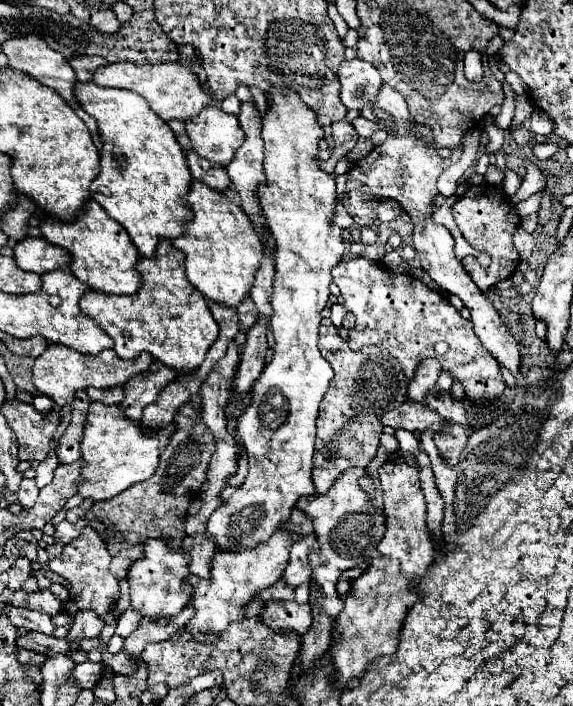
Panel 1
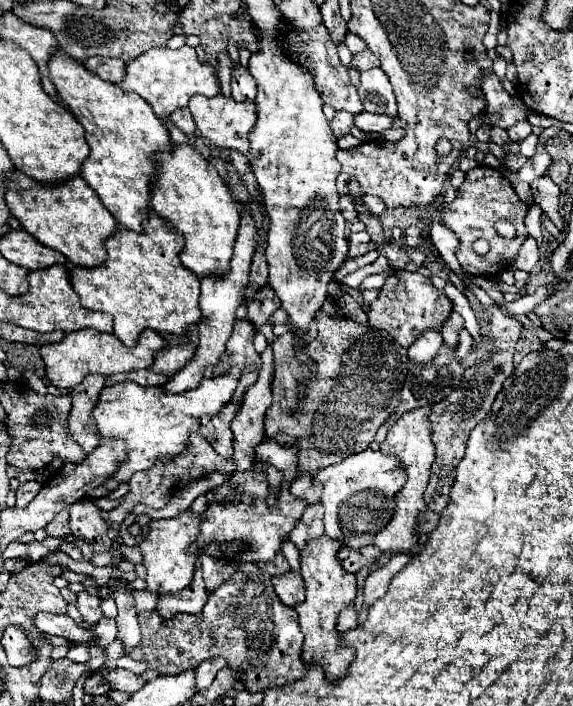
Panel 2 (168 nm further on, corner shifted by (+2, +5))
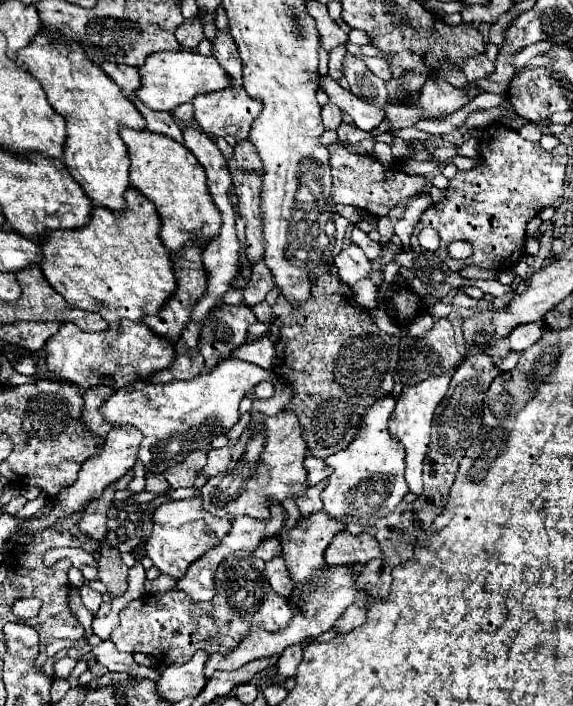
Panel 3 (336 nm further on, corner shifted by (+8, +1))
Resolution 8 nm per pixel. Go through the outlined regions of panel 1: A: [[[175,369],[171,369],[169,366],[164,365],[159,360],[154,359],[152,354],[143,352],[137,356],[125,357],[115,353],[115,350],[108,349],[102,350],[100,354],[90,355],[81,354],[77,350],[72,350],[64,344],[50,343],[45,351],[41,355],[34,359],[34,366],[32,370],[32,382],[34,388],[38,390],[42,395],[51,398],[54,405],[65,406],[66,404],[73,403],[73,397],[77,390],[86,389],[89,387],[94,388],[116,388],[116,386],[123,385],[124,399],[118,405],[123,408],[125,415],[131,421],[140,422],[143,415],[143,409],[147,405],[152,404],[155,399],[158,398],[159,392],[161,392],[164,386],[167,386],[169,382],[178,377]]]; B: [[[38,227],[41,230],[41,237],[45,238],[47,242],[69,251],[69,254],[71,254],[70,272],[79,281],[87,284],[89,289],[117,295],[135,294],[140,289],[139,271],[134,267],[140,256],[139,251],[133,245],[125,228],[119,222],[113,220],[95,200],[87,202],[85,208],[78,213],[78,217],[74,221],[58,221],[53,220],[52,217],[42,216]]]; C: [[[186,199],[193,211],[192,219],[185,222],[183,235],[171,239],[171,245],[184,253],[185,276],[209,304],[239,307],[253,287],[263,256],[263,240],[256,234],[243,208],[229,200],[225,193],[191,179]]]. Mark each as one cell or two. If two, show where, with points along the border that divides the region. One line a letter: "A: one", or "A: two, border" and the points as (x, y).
A: two, border (153, 358), (147, 371), (131, 376), (123, 385)
B: one
C: one

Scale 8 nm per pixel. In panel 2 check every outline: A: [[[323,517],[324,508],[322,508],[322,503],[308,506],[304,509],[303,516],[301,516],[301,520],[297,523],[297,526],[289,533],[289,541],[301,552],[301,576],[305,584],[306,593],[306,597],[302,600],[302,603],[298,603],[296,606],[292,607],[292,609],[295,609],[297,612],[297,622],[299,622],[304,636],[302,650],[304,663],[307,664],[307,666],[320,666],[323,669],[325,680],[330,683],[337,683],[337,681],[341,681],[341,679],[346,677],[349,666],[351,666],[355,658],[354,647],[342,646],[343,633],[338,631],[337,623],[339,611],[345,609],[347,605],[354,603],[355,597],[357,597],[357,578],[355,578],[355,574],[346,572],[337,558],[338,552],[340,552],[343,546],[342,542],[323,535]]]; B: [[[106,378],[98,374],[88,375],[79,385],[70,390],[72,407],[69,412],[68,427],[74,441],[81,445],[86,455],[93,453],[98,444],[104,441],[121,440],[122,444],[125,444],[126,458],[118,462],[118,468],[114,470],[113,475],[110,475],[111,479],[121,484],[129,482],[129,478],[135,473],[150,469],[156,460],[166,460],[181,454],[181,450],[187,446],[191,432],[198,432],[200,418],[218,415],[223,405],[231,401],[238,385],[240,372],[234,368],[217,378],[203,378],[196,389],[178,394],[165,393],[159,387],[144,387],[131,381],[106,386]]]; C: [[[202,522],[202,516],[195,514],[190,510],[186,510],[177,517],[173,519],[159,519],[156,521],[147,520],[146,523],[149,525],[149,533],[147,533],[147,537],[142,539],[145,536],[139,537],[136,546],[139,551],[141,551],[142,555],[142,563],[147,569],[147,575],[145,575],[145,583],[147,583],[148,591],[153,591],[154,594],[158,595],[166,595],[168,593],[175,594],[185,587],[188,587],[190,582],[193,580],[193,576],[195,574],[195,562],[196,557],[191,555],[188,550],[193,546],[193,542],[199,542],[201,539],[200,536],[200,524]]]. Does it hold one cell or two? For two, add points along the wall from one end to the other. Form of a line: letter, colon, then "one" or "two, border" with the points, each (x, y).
A: two, border (323, 535), (310, 540), (304, 547), (303, 552)
B: two, border (105, 385), (100, 390), (91, 411), (93, 425), (101, 442)
C: one

